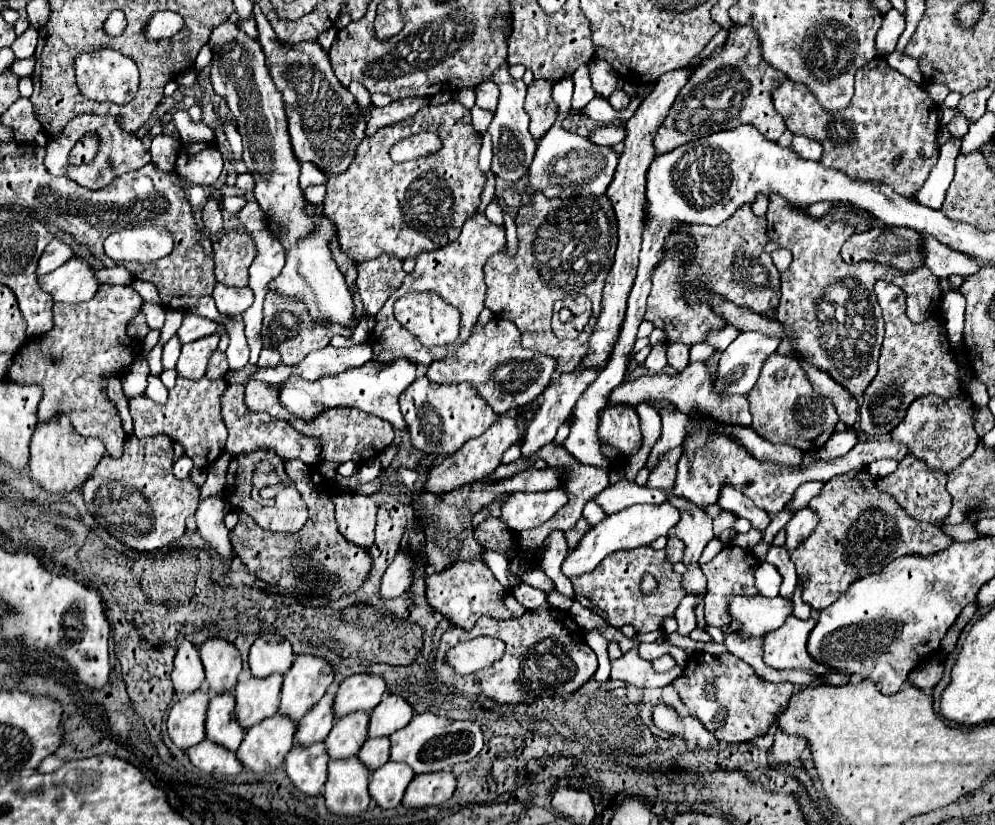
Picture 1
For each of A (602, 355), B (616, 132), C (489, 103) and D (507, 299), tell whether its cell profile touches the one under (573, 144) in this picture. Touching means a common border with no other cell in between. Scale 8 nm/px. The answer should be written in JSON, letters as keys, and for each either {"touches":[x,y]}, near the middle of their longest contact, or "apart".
{"A":{"touches":[612,178]},"B":{"touches":[599,145]},"C":"apart","D":{"touches":[567,197]}}

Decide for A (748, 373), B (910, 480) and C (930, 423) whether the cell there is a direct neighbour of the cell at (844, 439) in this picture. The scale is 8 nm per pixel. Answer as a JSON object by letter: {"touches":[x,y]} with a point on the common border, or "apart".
{"A":"apart","B":"apart","C":"apart"}

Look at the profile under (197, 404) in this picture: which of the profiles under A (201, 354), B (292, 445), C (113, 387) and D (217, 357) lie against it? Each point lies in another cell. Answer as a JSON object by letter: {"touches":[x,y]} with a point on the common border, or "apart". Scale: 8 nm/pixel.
{"A":{"touches":[190,379]},"B":{"touches":[223,419]},"C":{"touches":[130,415]},"D":{"touches":[213,379]}}

